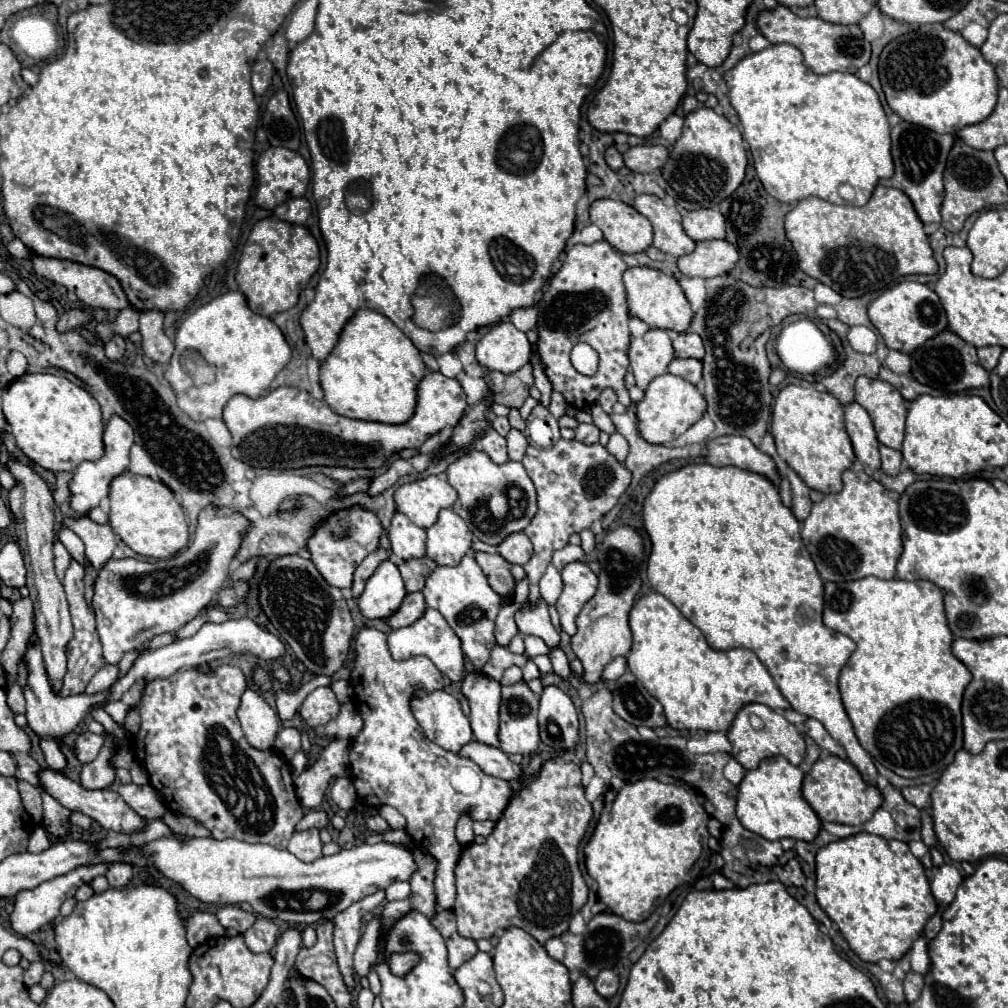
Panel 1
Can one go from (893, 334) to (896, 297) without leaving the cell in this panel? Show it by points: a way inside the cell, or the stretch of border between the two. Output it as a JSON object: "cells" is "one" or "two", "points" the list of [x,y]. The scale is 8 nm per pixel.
{"cells":"one","points":[[898,315]]}

